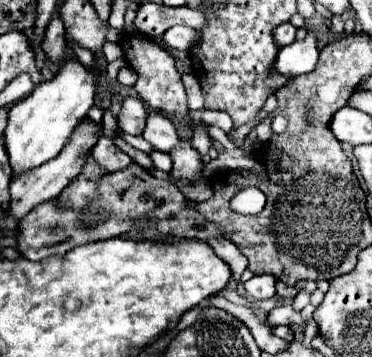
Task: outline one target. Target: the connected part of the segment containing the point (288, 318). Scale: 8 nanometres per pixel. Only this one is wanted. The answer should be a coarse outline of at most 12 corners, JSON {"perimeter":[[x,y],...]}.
{"perimeter":[[291,304],[273,308],[268,314],[269,326],[297,324],[304,320]]}

